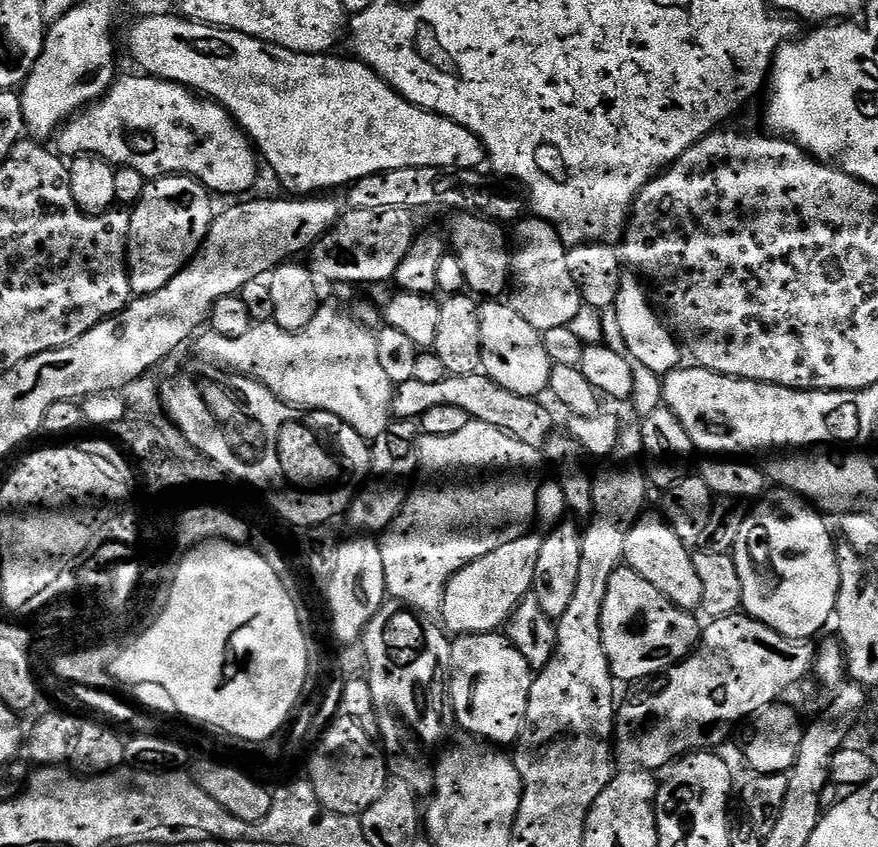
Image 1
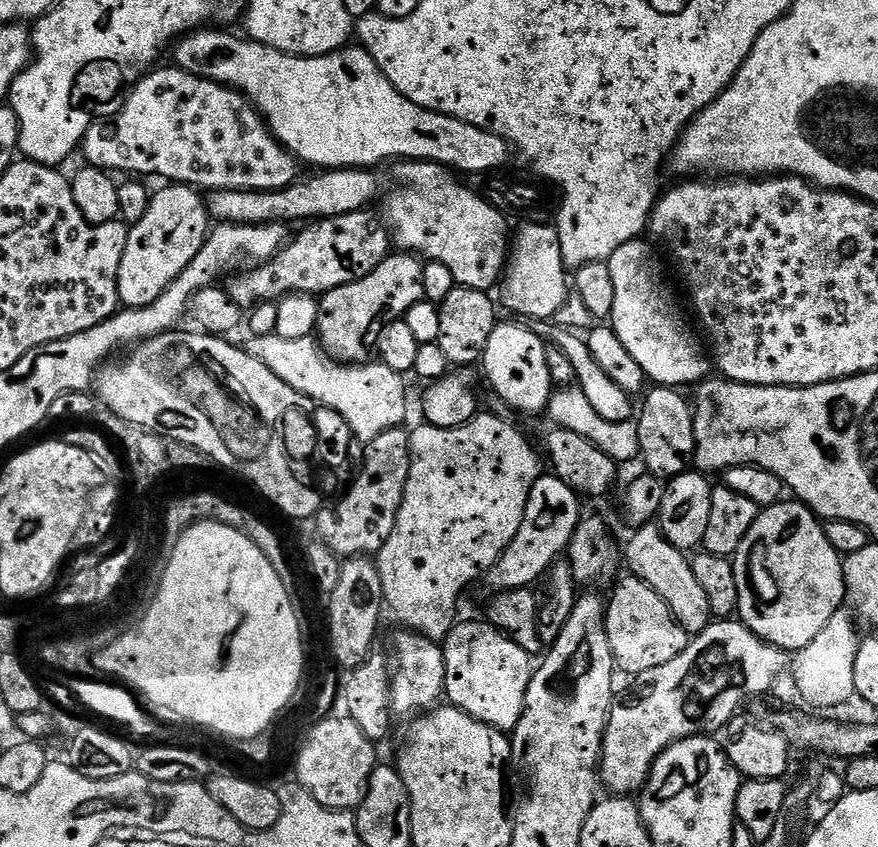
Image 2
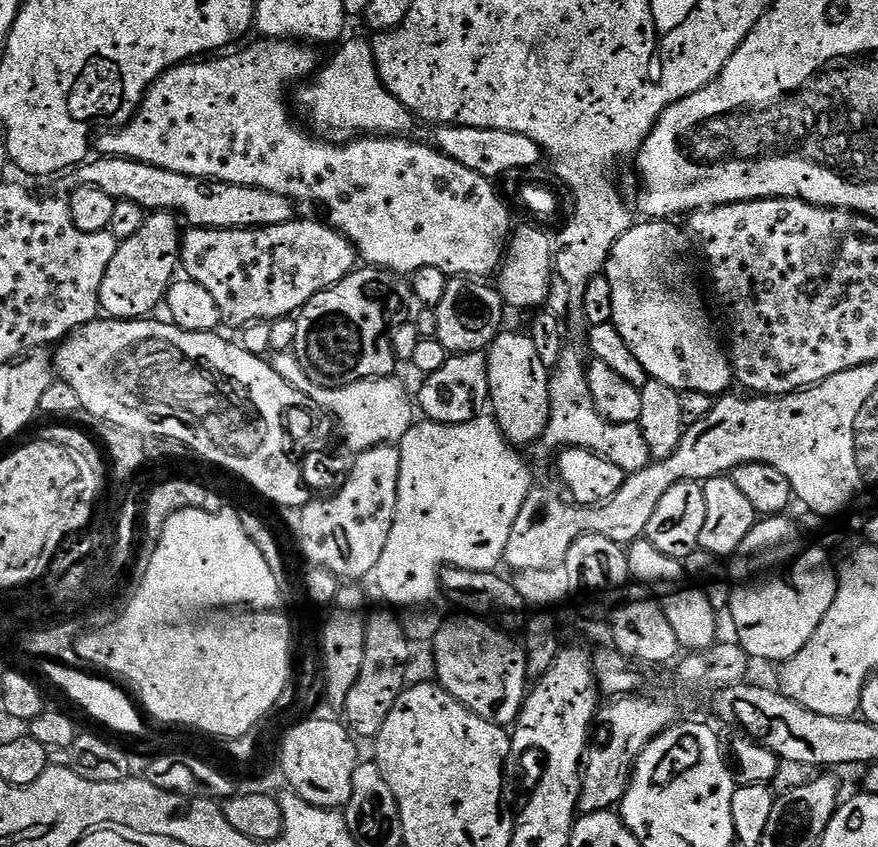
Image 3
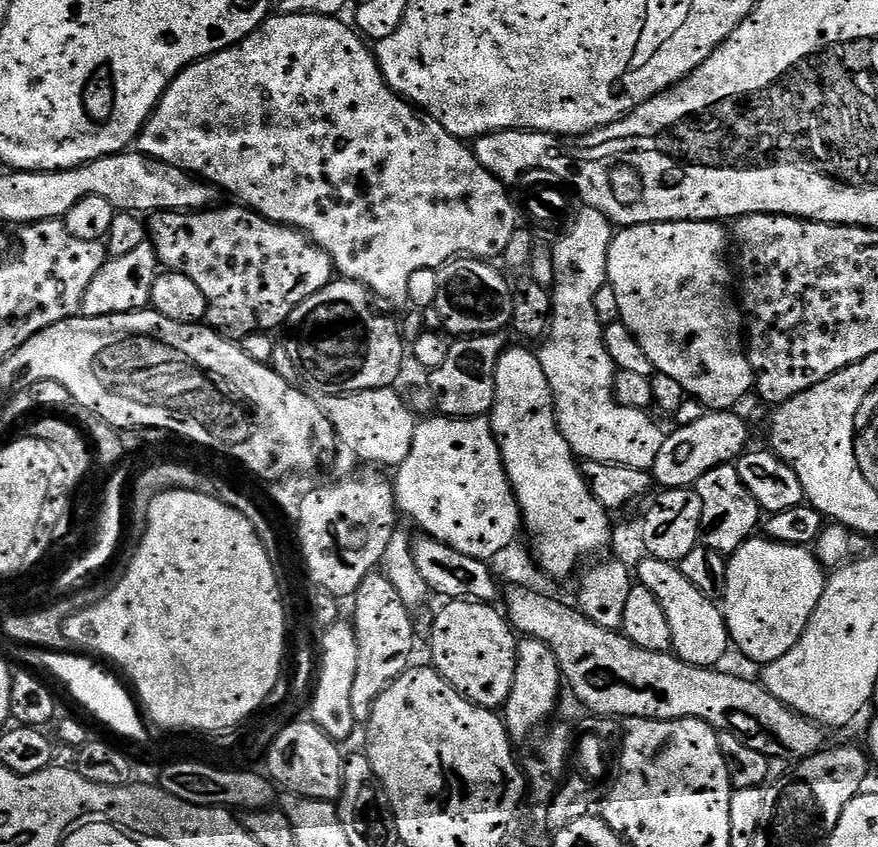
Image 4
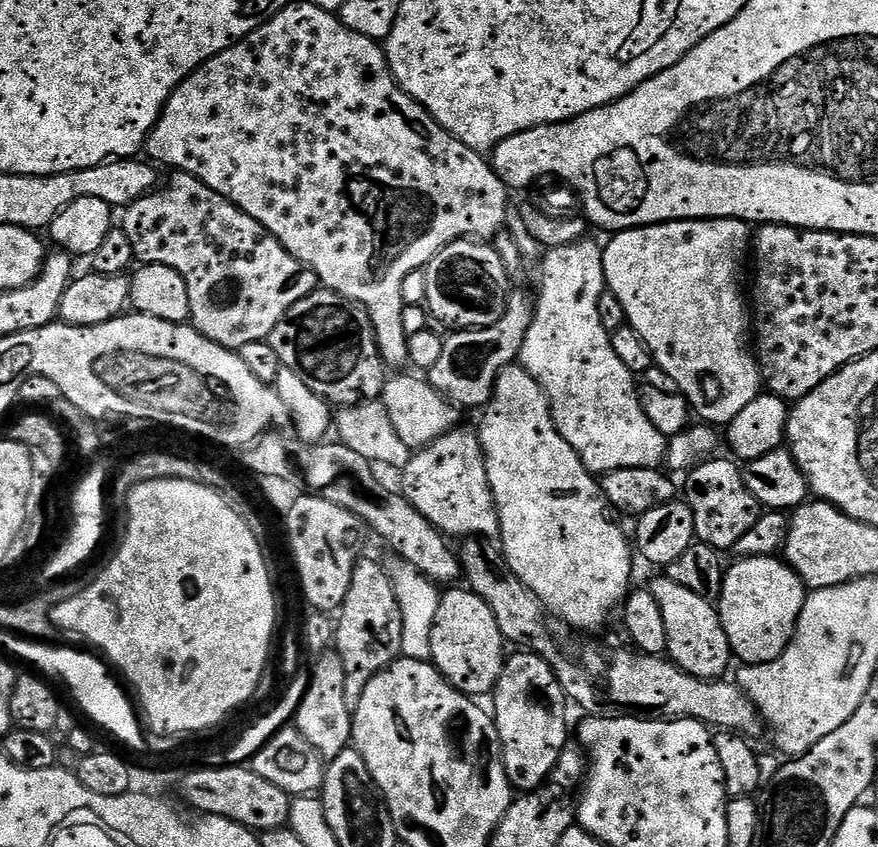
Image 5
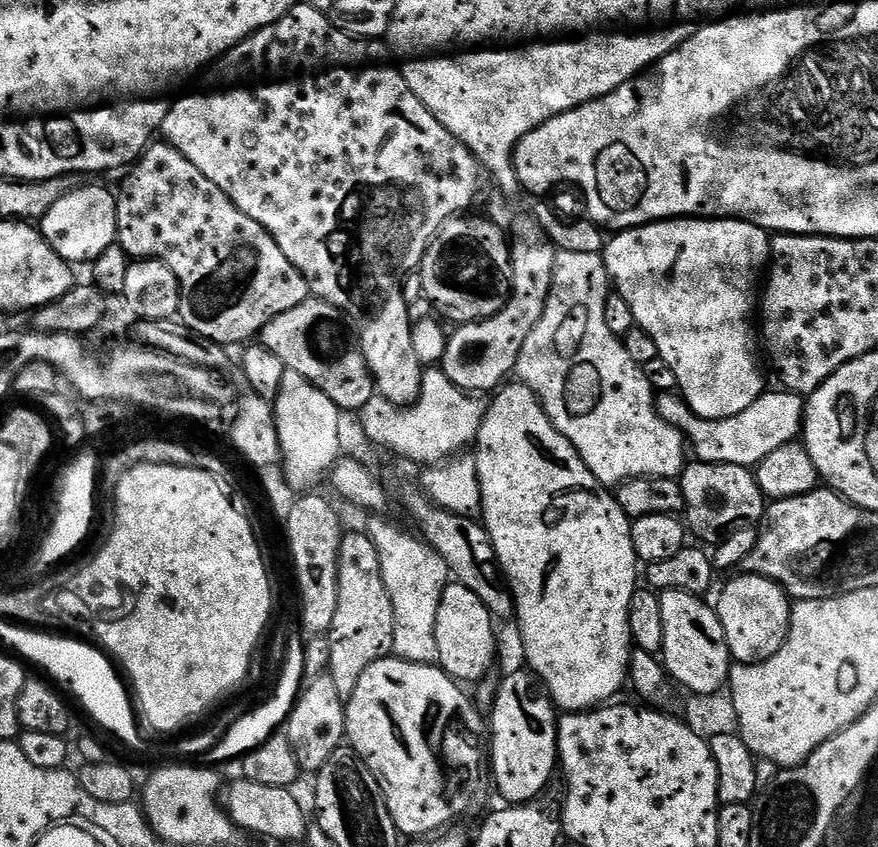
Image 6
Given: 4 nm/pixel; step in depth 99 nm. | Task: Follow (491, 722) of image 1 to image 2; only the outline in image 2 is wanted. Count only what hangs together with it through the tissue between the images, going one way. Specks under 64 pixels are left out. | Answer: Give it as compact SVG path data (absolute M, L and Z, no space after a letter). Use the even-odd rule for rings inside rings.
M468 620L453 624L442 642L444 649L444 665L446 678L444 679L444 696L453 708L460 708L476 720L481 720L499 732L511 734L516 731L518 722L524 713L526 690L532 681L534 671L533 653L522 650L518 642L514 642L505 632L499 632L493 624L480 620Z

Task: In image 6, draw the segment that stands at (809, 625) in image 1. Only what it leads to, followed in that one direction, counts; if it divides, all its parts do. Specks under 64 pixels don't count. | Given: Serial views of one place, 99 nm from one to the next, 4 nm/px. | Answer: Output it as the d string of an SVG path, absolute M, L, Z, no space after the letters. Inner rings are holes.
M736 575L721 590L720 601L715 601L714 607L722 622L733 661L737 664L762 664L765 660L774 658L774 654L778 654L786 642L793 601L782 586L764 576Z

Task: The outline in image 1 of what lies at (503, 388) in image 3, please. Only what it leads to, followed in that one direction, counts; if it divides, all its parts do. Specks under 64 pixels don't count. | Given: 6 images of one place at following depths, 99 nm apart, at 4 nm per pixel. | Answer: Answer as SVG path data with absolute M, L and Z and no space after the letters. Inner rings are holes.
M496 298L480 304L480 321L482 322L482 371L484 375L498 382L498 386L506 386L506 390L514 390L514 394L539 397L540 391L544 392L548 388L553 366L552 360L546 354L544 337L540 331L530 326L530 322L526 322L526 318L522 318L522 314L518 314L518 310L514 310L511 303L501 302Z

